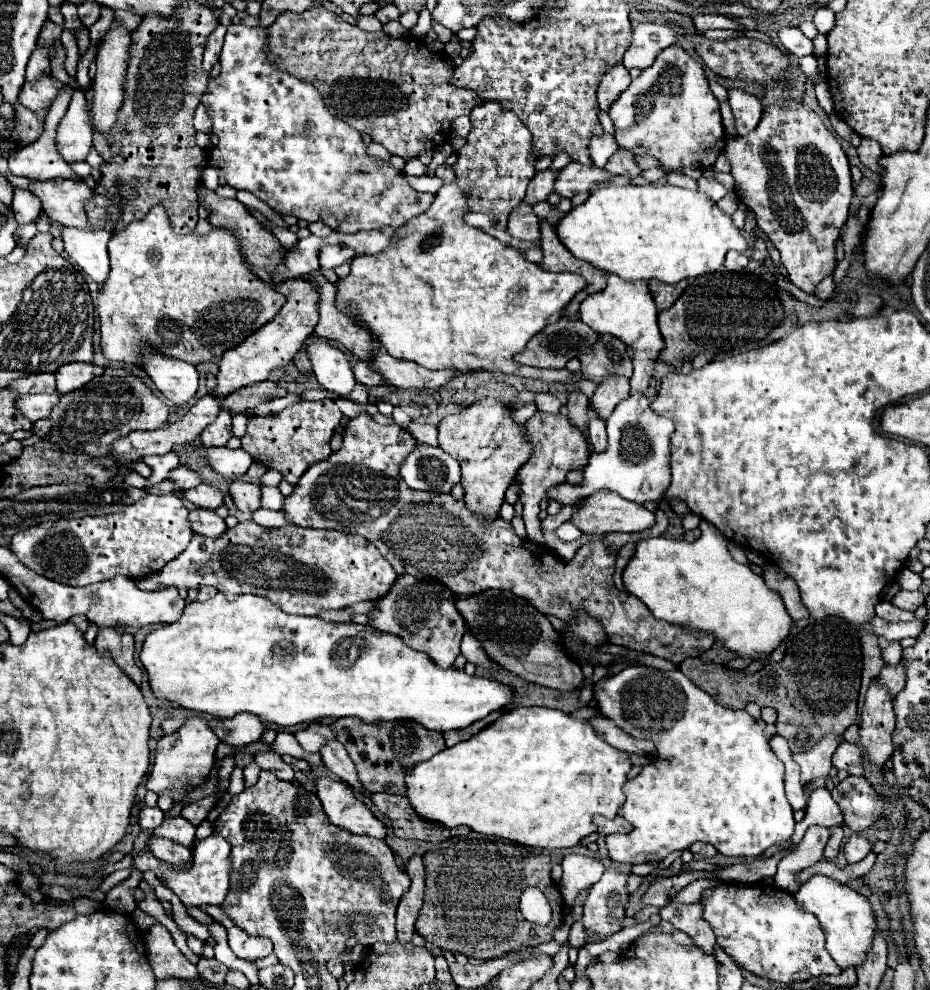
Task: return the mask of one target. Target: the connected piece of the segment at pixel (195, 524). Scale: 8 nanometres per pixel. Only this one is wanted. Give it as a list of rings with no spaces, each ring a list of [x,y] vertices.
[[[195,510],[187,516],[189,526],[195,534],[205,538],[217,538],[227,530],[227,524],[223,518],[219,518],[213,510]]]

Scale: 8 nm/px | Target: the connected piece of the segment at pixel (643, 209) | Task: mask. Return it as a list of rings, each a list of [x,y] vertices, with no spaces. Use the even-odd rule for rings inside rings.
[[[669,184],[593,190],[587,202],[557,222],[557,236],[573,256],[627,282],[655,278],[663,284],[677,284],[691,276],[719,272],[729,250],[747,250],[741,230],[703,192]]]

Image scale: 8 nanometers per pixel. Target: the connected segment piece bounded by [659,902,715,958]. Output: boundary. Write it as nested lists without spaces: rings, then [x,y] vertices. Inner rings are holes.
[[[669,902],[665,908],[659,910],[659,918],[667,920],[673,928],[685,932],[693,944],[703,950],[707,956],[713,956],[715,948],[715,936],[709,924],[703,920],[703,910],[701,904],[689,904],[689,906],[677,906],[675,902]]]

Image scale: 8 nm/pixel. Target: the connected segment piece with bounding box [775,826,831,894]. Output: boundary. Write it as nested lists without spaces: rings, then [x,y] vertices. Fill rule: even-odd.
[[[811,826],[805,832],[801,844],[785,858],[781,858],[777,874],[775,874],[775,884],[781,890],[789,890],[795,894],[799,890],[799,884],[795,880],[795,874],[807,866],[813,866],[815,862],[823,860],[823,848],[831,836],[831,828],[823,826]]]

